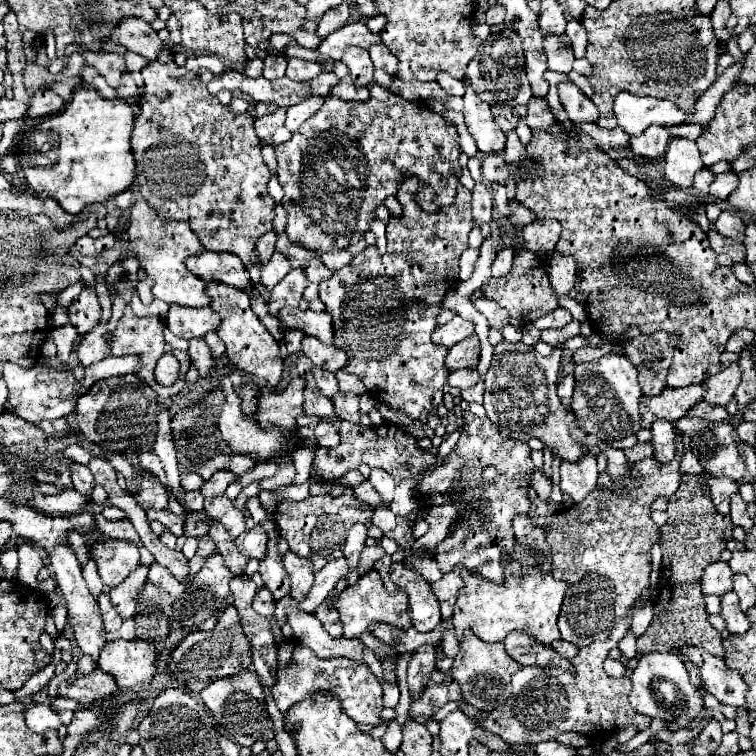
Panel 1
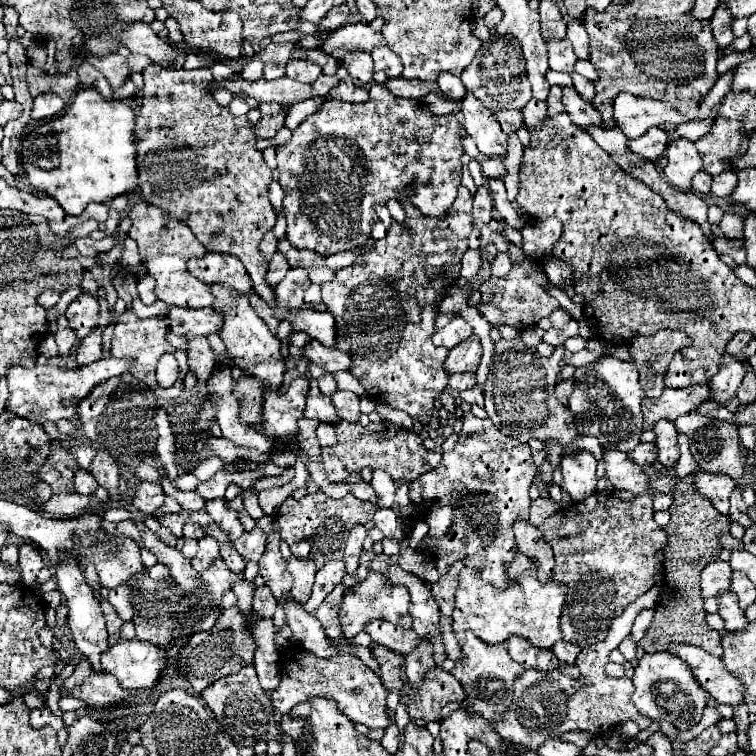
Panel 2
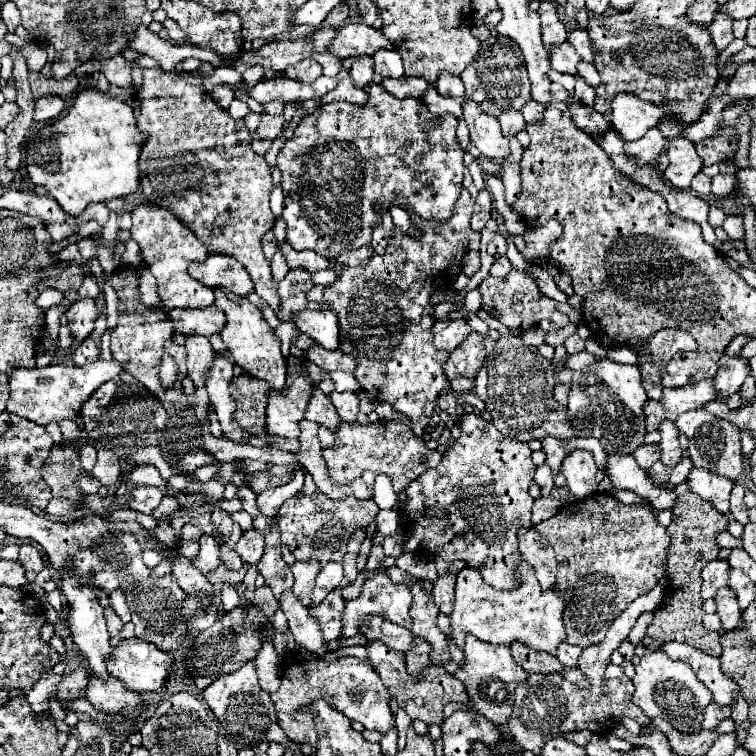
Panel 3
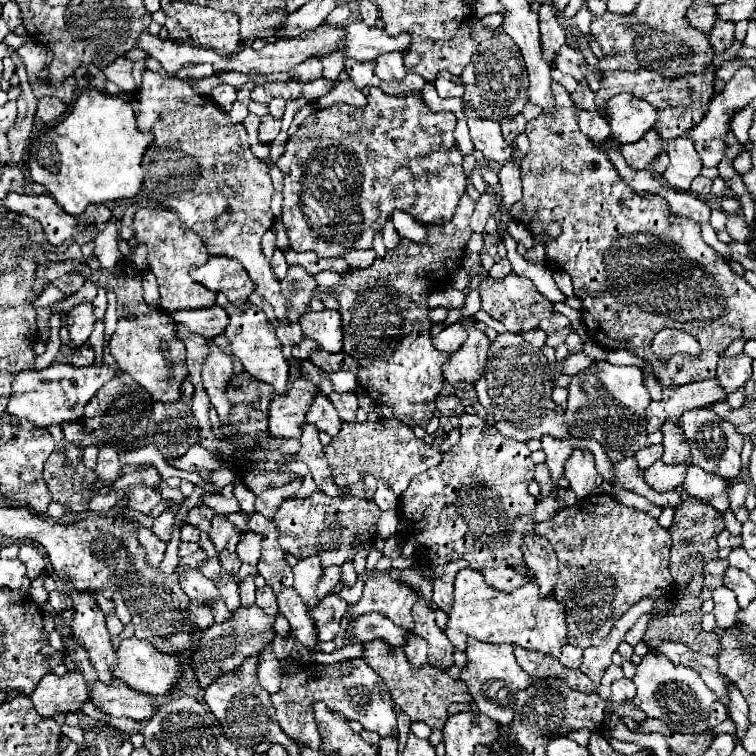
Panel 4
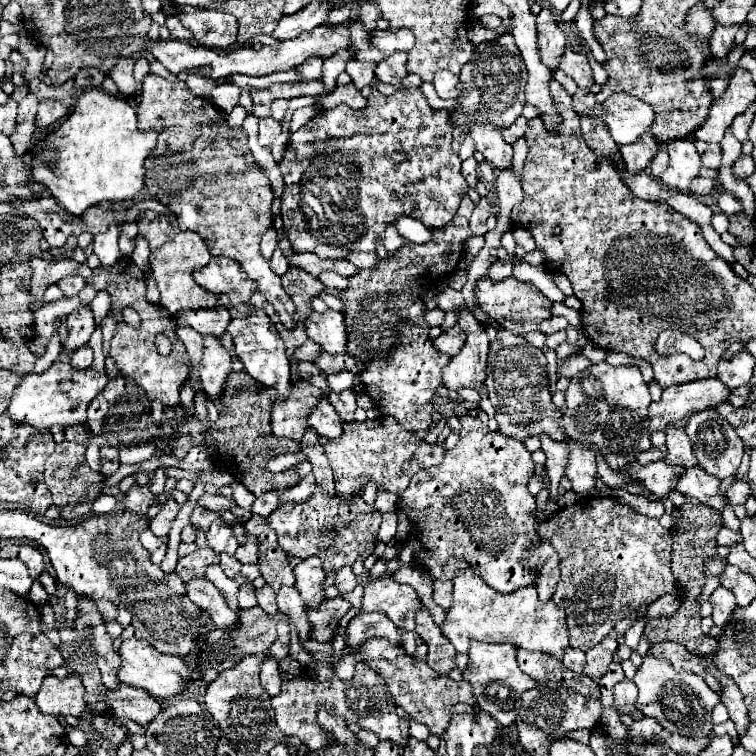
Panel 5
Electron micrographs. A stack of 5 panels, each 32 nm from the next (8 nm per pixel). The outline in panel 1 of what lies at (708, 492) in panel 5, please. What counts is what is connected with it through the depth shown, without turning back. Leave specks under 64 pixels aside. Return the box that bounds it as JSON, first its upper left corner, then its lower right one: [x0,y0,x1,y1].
[706,476,738,514]

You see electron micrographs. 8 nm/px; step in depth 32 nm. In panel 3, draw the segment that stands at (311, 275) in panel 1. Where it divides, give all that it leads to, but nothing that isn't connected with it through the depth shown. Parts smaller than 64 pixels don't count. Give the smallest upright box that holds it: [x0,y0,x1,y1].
[312,268,336,286]

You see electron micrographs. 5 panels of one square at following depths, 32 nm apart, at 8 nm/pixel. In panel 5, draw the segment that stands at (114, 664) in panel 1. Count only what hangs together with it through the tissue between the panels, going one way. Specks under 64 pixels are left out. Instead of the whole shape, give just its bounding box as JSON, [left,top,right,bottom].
[116,638,190,698]

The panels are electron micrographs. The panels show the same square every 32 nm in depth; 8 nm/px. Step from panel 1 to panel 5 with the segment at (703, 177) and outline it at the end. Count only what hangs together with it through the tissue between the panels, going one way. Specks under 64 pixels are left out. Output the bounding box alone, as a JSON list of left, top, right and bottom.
[690,176,714,196]

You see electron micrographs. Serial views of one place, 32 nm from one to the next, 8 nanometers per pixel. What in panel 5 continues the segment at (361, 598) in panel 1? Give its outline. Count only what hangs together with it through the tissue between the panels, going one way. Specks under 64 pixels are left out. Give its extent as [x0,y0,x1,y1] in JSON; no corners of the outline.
[356,574,420,630]

